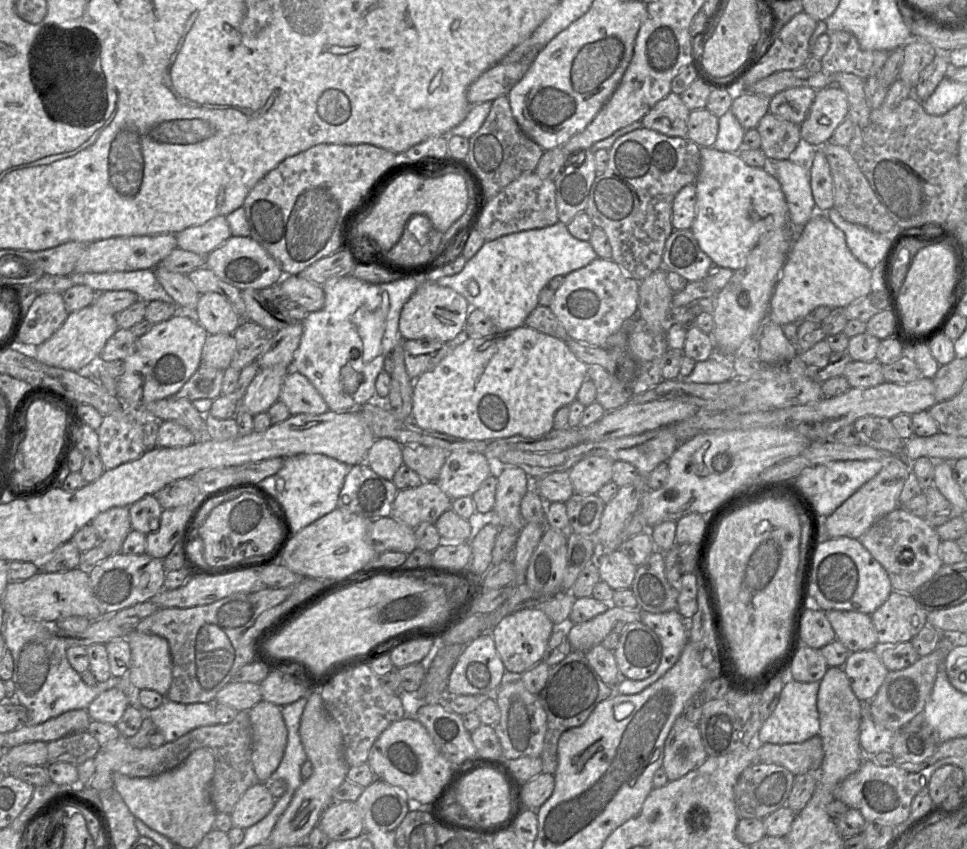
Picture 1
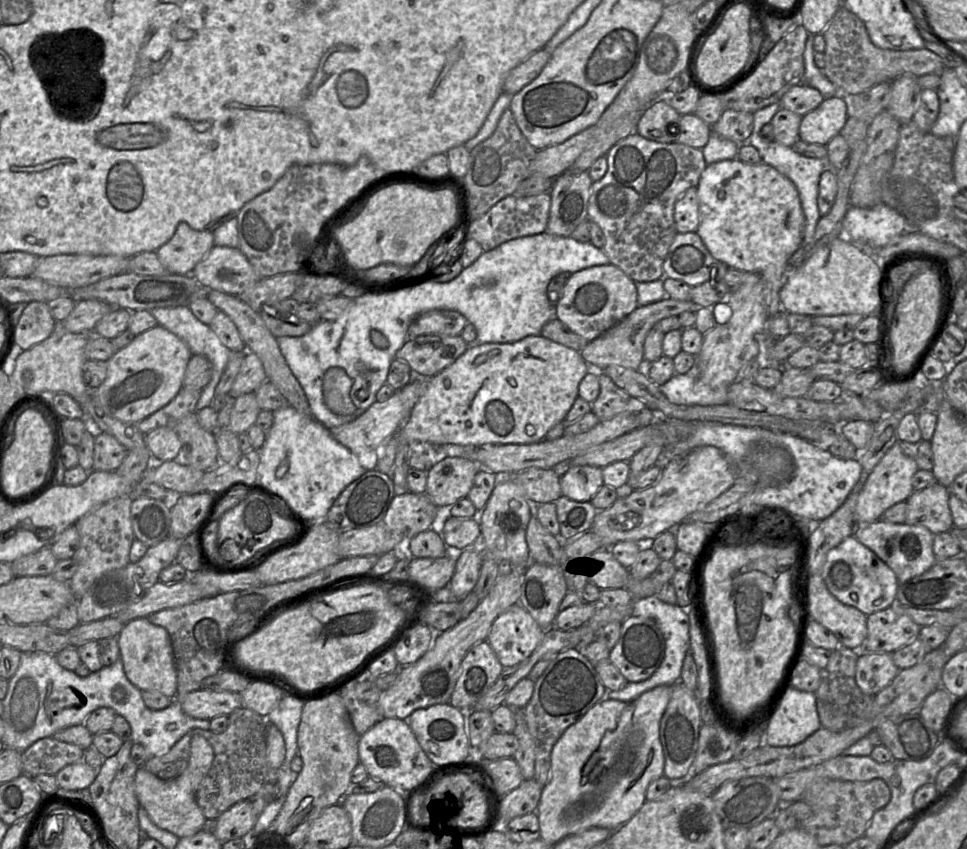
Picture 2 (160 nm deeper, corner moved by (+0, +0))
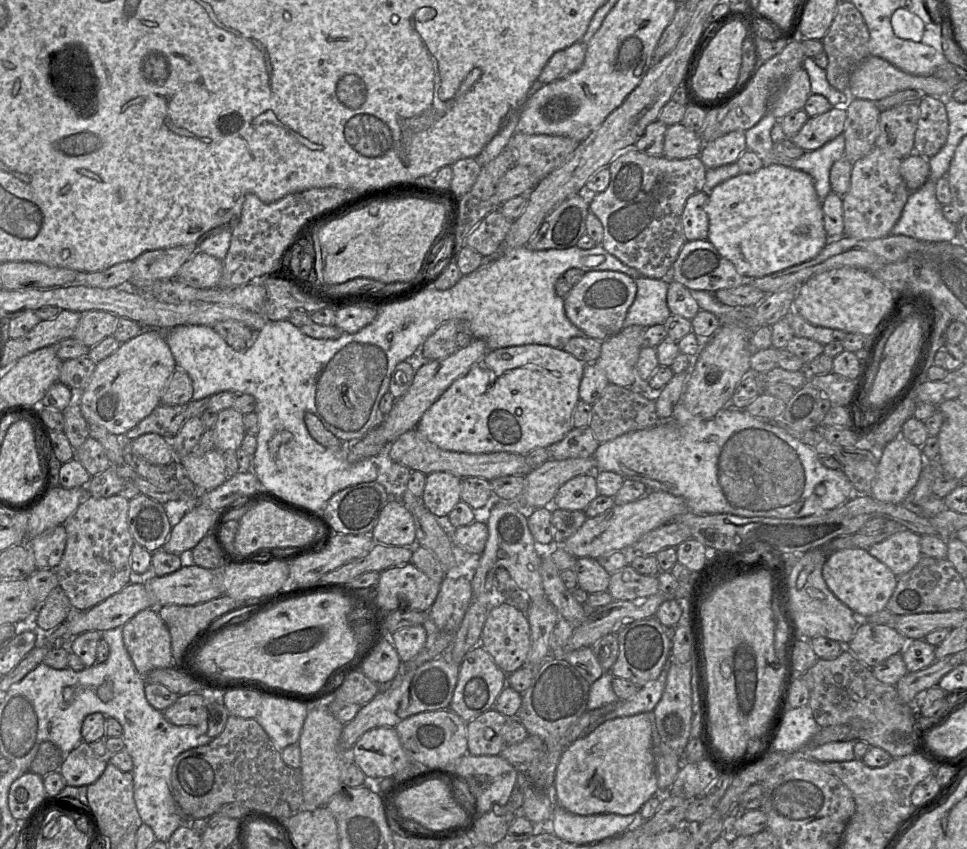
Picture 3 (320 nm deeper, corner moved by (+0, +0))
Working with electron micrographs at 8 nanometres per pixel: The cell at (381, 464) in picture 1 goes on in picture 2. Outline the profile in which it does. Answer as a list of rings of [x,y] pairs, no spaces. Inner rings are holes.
[[[541,334],[529,335],[515,342],[469,344],[466,351],[452,364],[428,378],[426,389],[407,420],[380,447],[375,469],[392,477],[399,437],[404,437],[416,447],[539,442],[545,439],[546,433],[554,425],[565,421],[567,413],[578,397],[579,383],[590,369],[592,367],[579,351]]]

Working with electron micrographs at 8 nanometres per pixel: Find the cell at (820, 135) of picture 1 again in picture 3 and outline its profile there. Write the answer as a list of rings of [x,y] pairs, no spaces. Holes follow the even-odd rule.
[[[833,106],[823,114],[809,117],[791,140],[806,152],[816,150],[843,133],[846,117],[845,106]]]

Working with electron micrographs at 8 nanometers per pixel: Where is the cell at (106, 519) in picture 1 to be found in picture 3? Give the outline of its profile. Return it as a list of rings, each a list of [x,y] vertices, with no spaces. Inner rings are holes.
[[[119,494],[96,498],[87,495],[64,521],[67,538],[62,558],[54,569],[58,585],[74,610],[88,610],[133,581],[131,551],[134,544],[127,515],[129,500]]]

